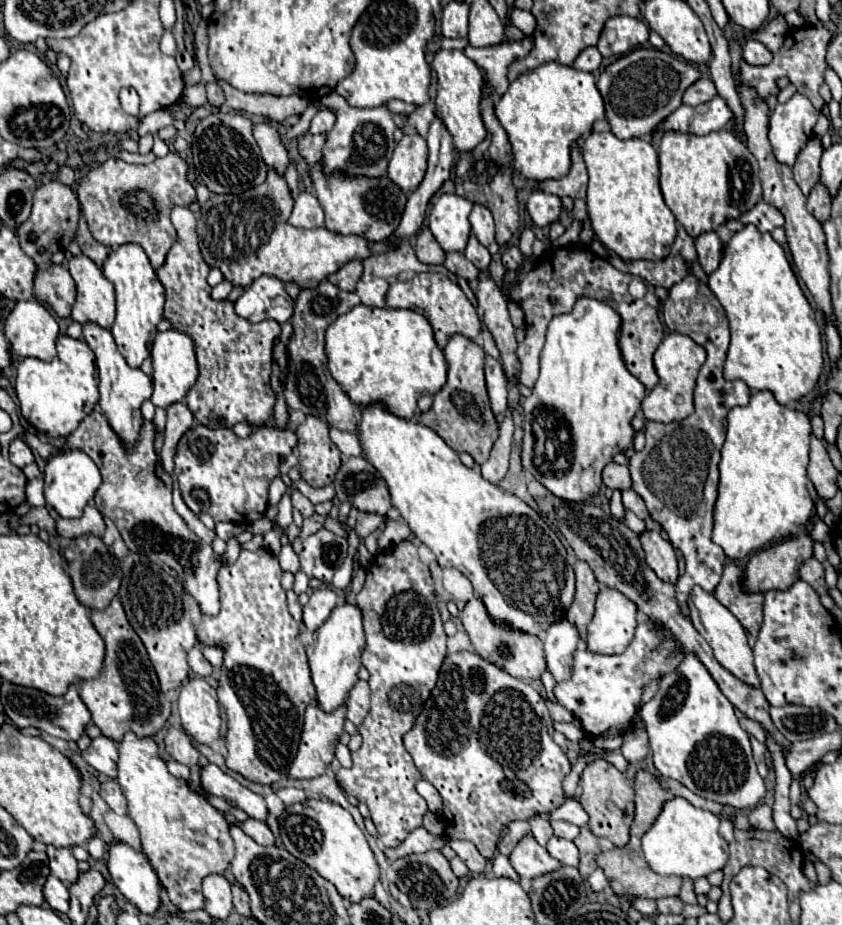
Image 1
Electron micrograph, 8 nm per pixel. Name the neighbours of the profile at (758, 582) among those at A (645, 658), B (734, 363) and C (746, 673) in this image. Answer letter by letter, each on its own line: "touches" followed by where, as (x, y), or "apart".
A: apart
B: apart
C: apart

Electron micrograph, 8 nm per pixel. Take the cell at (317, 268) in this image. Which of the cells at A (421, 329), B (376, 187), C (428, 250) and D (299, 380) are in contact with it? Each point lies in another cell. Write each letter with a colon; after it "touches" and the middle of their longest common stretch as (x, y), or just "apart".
A: apart
B: touches (347, 234)
C: apart
D: touches (315, 287)

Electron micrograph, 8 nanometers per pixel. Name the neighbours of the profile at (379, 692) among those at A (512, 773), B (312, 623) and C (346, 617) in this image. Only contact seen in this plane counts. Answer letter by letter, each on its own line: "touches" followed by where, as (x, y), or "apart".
A: touches (415, 719)
B: apart
C: touches (363, 630)

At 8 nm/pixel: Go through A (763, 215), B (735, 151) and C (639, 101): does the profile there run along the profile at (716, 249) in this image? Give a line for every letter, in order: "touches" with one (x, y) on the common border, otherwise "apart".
A: apart
B: touches (704, 232)
C: apart

